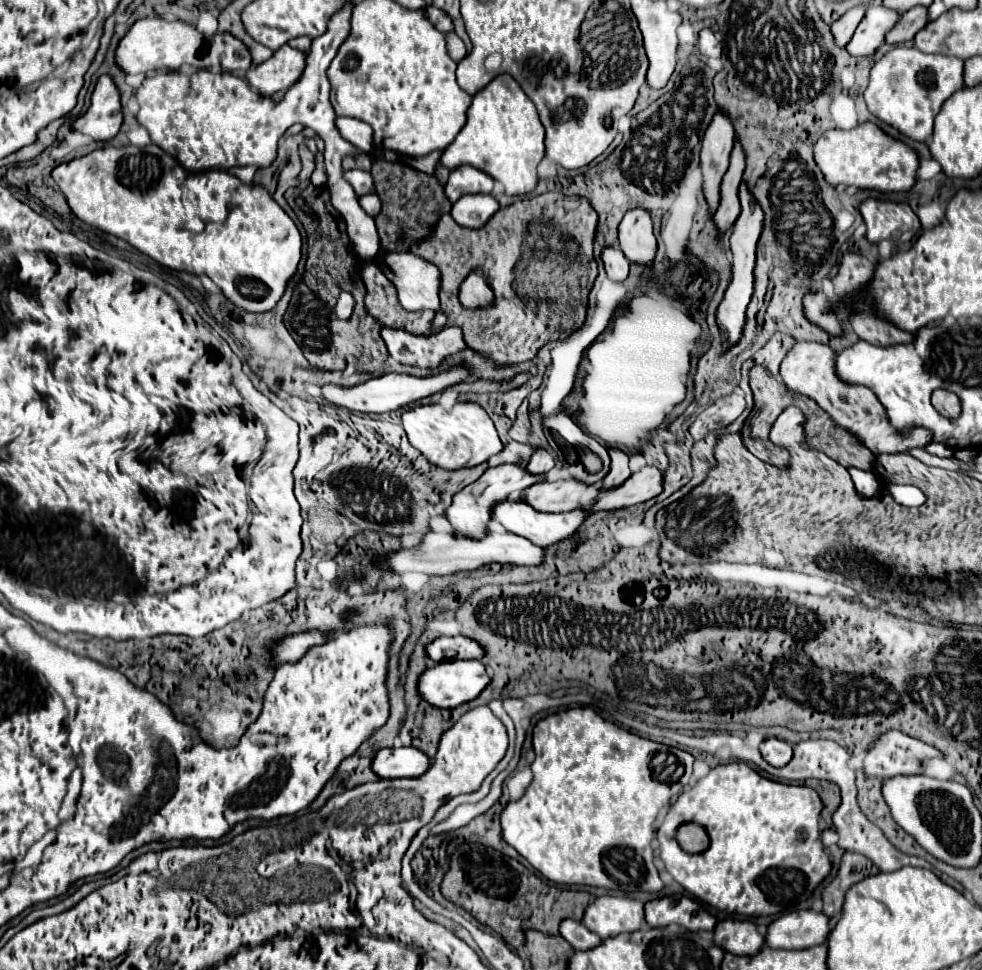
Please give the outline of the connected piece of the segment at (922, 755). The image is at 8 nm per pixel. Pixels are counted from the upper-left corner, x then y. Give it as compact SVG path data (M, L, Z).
M888 731L872 743L864 771L874 777L894 777L922 773L922 759L942 759L944 755L930 745L916 741L900 731Z

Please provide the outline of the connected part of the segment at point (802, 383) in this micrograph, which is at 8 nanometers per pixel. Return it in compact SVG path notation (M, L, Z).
M798 341L782 361L782 367L780 367L782 379L796 393L812 397L840 427L854 433L854 437L858 441L862 441L862 445L866 445L874 455L904 453L904 451L910 451L916 447L924 449L932 441L932 433L922 427L896 431L886 417L886 409L882 409L882 403L878 401L878 397L874 397L872 389L868 389L864 385L844 383L838 377L838 373L834 369L834 357L836 357L836 353L824 343Z

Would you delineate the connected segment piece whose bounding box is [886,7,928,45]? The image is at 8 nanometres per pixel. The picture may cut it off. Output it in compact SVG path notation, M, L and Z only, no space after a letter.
M914 7L908 13L904 13L900 17L900 21L896 23L894 31L886 33L886 43L888 45L896 45L896 43L906 43L912 41L914 35L928 23L926 17L926 9L924 7Z

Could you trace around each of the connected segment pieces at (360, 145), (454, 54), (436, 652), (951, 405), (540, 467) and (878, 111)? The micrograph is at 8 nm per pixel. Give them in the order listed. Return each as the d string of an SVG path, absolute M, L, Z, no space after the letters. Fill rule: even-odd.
M336 117L336 127L338 133L350 141L356 149L362 149L366 153L374 151L374 139L372 139L372 129L370 125L358 121L358 119L346 119L346 117Z
M448 33L446 41L448 41L448 53L450 53L450 57L454 61L460 61L466 55L466 47L464 47L462 39L456 33Z
M440 637L428 645L428 657L432 661L448 659L482 659L484 649L474 643L470 637Z
M944 389L934 391L932 393L932 405L944 417L958 417L960 415L960 401L950 391L944 391Z
M536 449L530 463L526 465L528 473L534 473L534 475L542 475L542 473L548 473L550 469L554 467L554 457L544 451L544 449Z
M894 47L870 71L870 85L864 91L868 111L902 135L926 141L932 135L934 117L944 101L964 87L964 61L950 55L928 55L914 47Z

